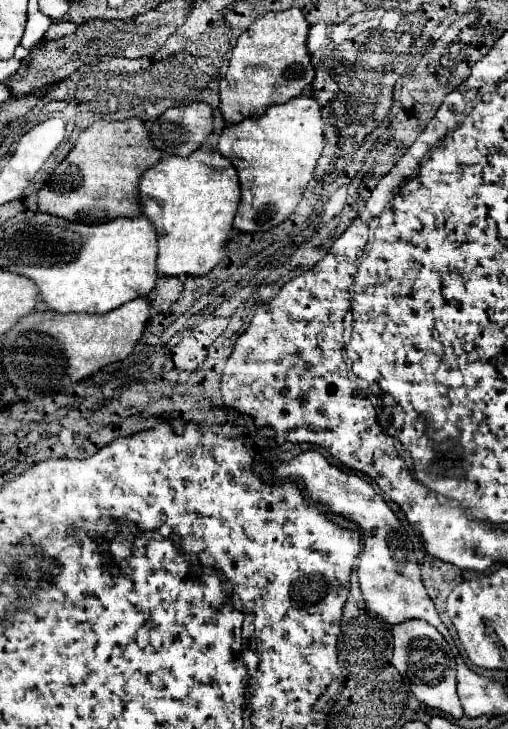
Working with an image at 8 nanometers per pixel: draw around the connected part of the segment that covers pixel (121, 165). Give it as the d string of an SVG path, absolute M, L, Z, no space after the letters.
M142 120L94 122L78 136L70 154L52 172L56 178L50 178L40 188L38 210L80 224L102 224L122 216L140 216L138 180L158 160L160 152L150 144Z

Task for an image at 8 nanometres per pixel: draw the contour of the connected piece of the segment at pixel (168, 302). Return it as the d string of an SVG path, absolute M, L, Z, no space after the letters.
M160 276L154 290L146 296L146 300L156 312L166 312L172 306L172 302L178 300L180 290L182 290L182 282L178 278Z

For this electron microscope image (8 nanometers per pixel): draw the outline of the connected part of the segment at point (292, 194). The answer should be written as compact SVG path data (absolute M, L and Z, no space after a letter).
M308 94L298 96L286 104L272 106L260 118L244 118L238 124L226 126L218 138L218 152L234 164L242 190L240 206L234 218L234 228L238 232L264 232L282 224L302 200L302 194L308 182L312 180L312 172L316 160L322 154L322 148L324 148L324 128L320 118L320 106Z

